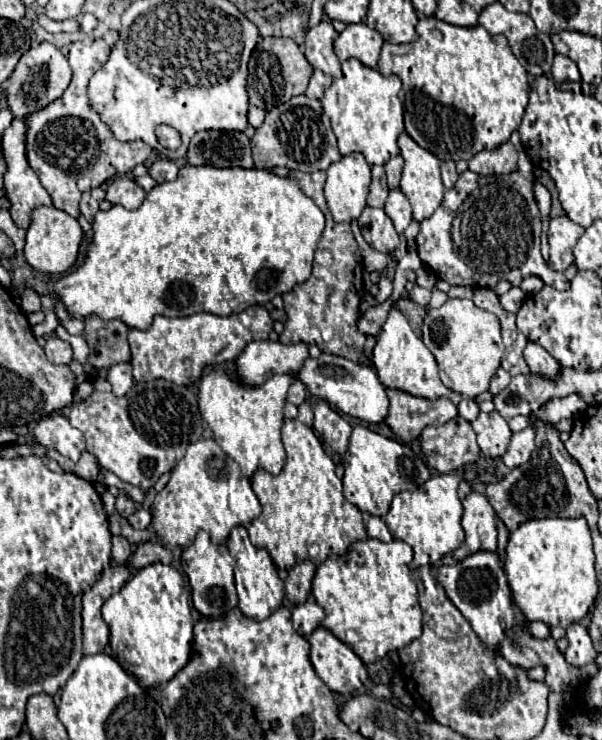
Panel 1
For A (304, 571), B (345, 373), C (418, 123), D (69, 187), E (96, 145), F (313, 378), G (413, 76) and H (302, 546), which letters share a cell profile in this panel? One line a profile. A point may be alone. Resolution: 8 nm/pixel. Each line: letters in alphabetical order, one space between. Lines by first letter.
A
B F
C G
D E
H

